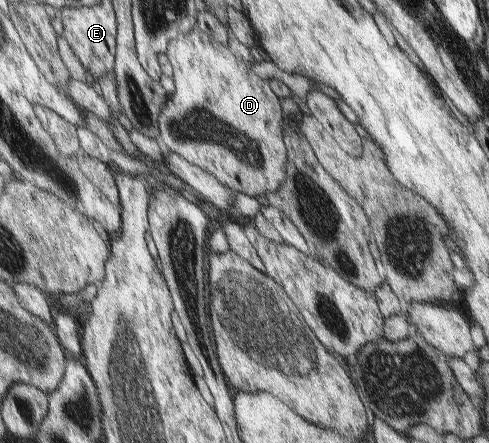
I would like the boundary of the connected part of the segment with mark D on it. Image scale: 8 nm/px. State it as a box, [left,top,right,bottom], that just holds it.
[158,28,286,198]

